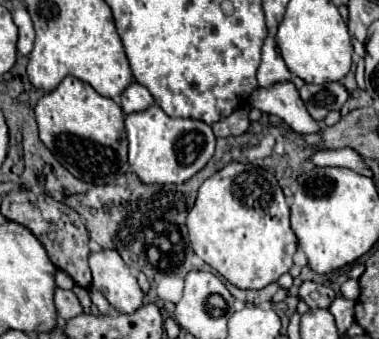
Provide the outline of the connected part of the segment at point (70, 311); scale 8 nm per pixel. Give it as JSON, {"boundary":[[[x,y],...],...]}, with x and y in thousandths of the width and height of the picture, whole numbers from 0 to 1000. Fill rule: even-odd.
{"boundary":[[[148,853],[148,876],[142,876],[153,929],[164,941],[190,941],[201,929],[211,929],[222,912],[206,888],[206,876],[195,870],[195,858],[169,858],[169,853]]]}

